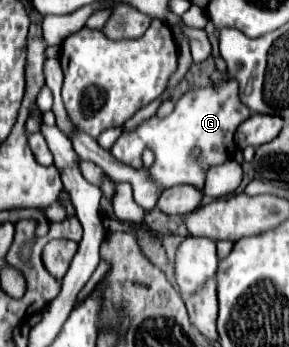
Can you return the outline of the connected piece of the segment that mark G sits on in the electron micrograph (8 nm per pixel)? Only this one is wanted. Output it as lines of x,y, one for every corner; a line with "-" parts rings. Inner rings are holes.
228,78
226,82
216,86
188,90
176,100
174,112
170,116
166,118
152,116
146,122
142,122
134,132
122,134
116,140
112,154
120,162
140,170
144,166
142,150
150,146
156,152
156,162
150,166
148,174
156,184
160,184
162,188
172,188
176,184
192,184
198,186
198,190
202,190
204,168
214,164
224,164
234,158
236,152
234,132
250,114
252,114
250,108
242,104
242,100
238,98
238,82
-
190,146
200,146
202,160
192,160
188,156

